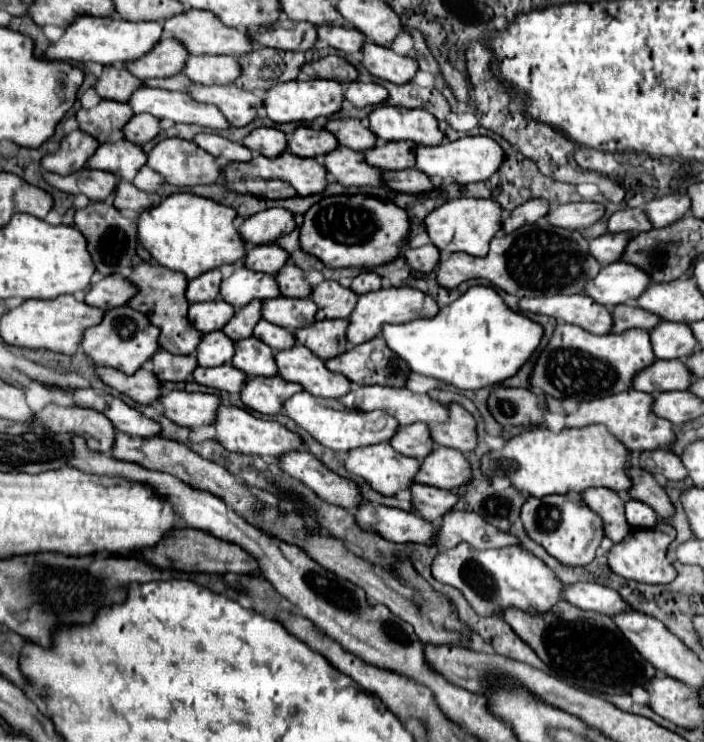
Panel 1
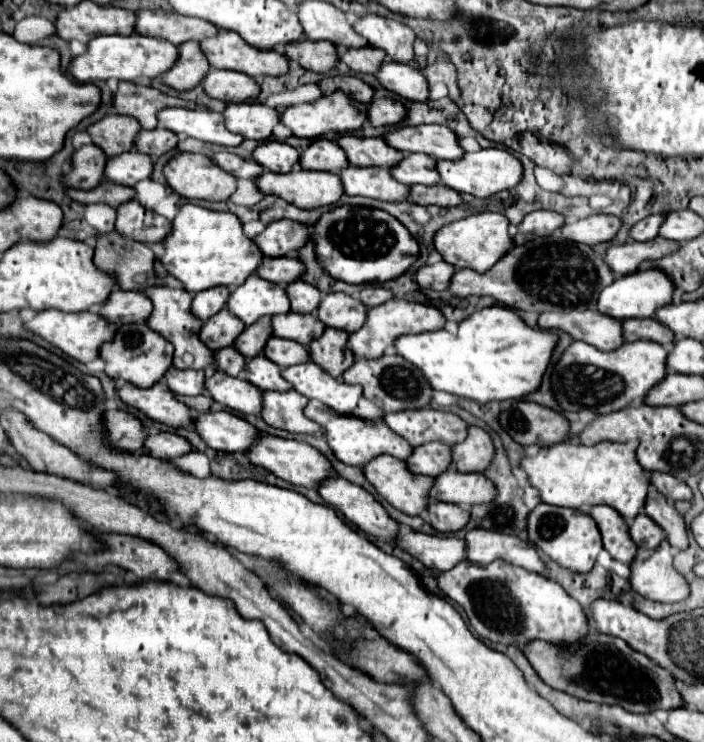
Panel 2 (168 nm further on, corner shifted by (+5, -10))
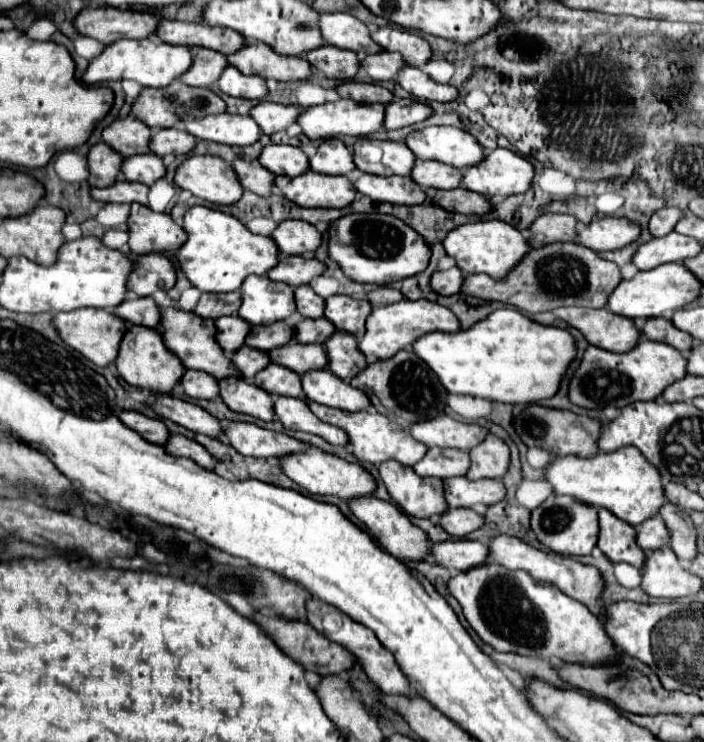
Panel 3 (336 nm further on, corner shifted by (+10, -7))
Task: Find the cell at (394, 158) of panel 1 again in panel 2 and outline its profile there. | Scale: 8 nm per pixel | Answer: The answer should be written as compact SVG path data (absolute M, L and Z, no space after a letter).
M406 152L404 158L394 168L390 168L390 176L396 178L398 182L406 184L406 186L412 186L412 184L426 184L426 186L440 184L440 176L434 168L434 160L426 154Z

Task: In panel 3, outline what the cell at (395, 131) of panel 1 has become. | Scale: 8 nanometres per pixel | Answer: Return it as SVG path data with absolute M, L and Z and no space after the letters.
M425 127L405 139L417 159L433 159L453 167L473 167L485 159L485 149L473 135L457 127Z

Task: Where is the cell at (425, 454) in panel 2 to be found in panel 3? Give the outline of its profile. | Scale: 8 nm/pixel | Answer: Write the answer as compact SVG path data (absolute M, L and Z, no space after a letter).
M433 447L433 449L427 451L427 455L417 465L413 465L413 469L421 477L449 479L449 477L467 475L467 471L469 471L469 453L459 451L459 449Z

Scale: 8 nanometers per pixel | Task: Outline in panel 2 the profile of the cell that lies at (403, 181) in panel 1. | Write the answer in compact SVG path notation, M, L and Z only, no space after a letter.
M414 184L410 186L410 200L420 206L436 204L436 206L460 206L460 194L452 188L446 188L444 184L436 186L424 186L424 184Z

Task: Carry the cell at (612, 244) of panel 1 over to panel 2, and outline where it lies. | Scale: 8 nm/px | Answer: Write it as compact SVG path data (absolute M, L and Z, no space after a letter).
M660 236L650 242L626 242L626 244L608 246L602 260L610 266L614 274L624 276L624 274L636 272L644 260L662 258L668 252L672 252L676 246L678 242L664 240Z

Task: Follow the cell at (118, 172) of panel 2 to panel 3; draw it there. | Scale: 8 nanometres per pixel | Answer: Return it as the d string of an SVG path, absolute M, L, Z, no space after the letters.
M133 155L123 161L121 169L127 181L139 181L145 185L153 185L161 177L165 177L165 165L159 155Z

